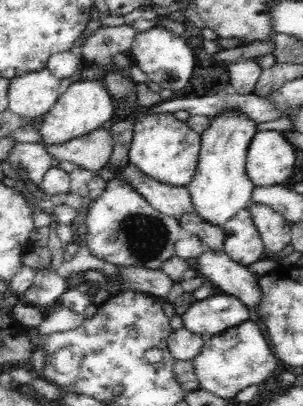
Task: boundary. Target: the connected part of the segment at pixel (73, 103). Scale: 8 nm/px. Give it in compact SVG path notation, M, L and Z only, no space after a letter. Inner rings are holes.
M99 77L85 79L85 81L81 79L70 84L65 93L59 96L55 105L44 116L44 120L38 129L43 142L45 144L67 143L71 139L101 128L105 122L109 121L115 115L115 102L113 102L113 99L114 97L107 91L107 87L105 87L103 80Z

